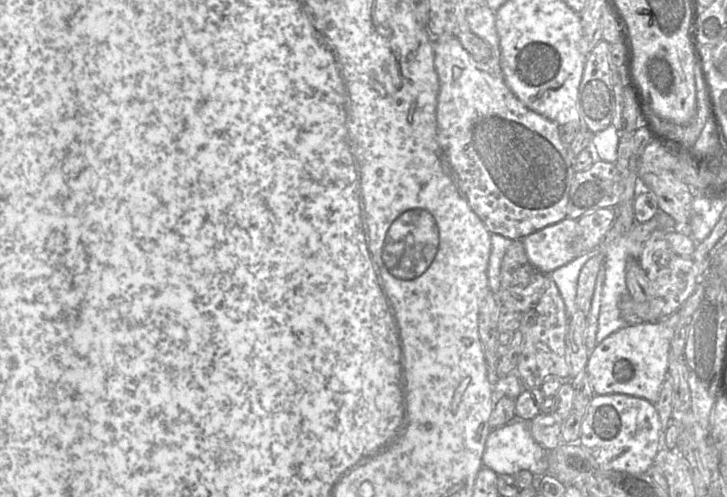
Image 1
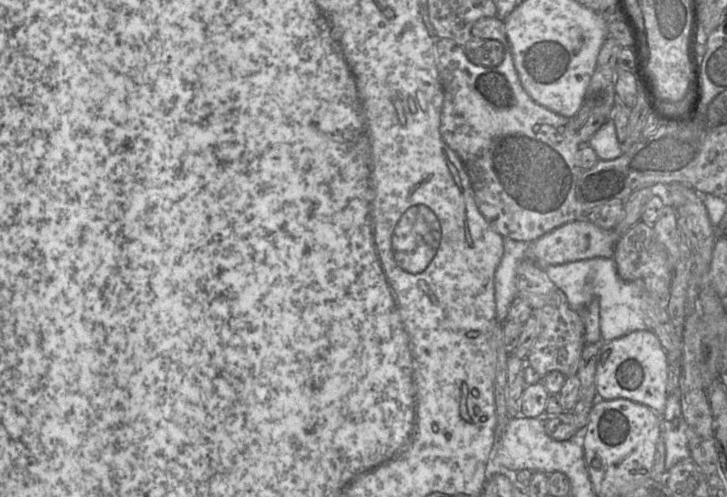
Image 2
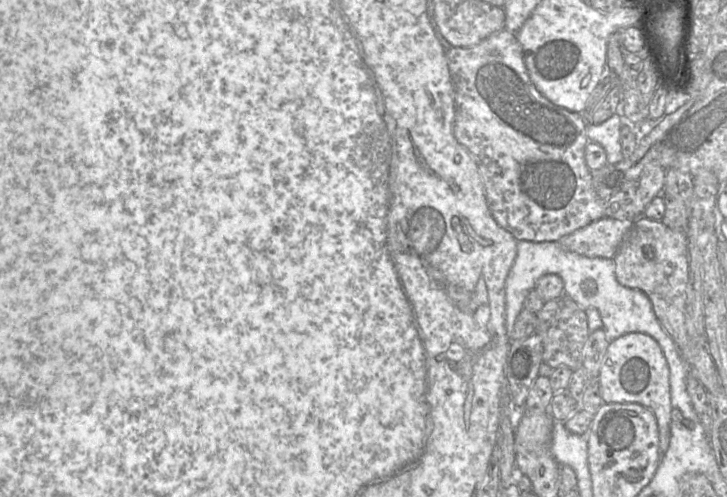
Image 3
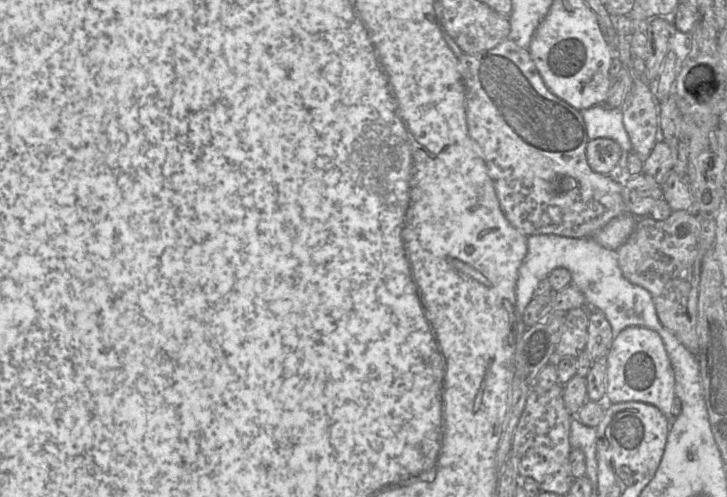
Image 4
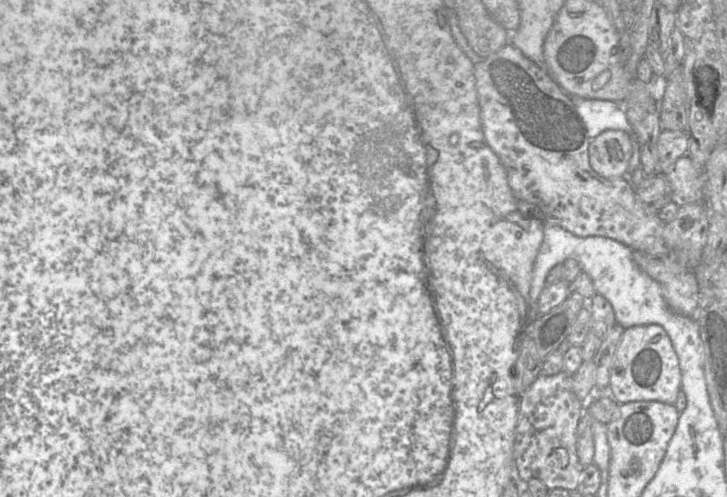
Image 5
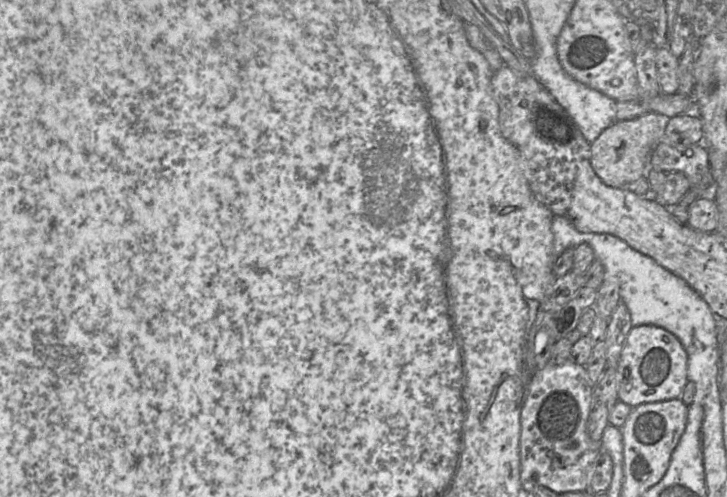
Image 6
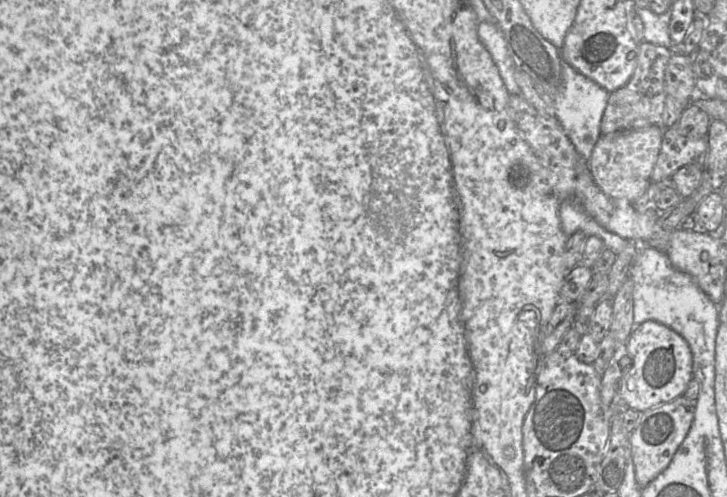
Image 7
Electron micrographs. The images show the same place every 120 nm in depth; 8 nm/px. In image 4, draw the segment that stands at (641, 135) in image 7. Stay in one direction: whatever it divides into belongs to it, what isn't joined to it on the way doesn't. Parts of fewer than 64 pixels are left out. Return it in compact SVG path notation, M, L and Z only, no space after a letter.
M596 138L589 140L586 148L587 162L597 173L608 175L617 169L622 149L610 138Z

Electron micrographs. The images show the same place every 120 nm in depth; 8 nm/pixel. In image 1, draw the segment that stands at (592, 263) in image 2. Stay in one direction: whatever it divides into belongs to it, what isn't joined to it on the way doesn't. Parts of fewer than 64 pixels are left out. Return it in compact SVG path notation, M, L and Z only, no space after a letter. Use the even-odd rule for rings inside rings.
M659 211L657 215L645 223L634 222L634 225L629 231L621 237L616 238L610 244L606 253L605 262L603 260L599 267L591 308L587 318L585 344L589 354L608 336L628 325L622 318L619 308L622 298L628 294L626 264L629 258L639 259L645 241L656 229L675 230L674 222L665 213L660 213ZM595 248L576 257L564 266L554 270L550 275L547 275L555 282L565 303L566 312L569 318L575 312L575 301L580 271L585 263L593 256L597 255L597 253L598 249Z

